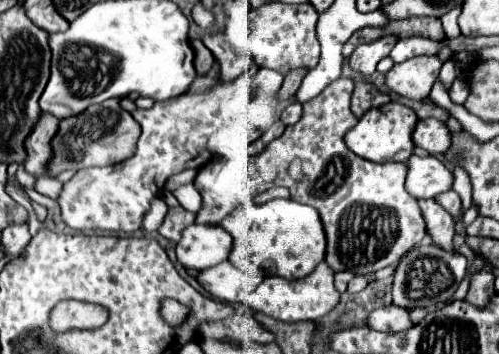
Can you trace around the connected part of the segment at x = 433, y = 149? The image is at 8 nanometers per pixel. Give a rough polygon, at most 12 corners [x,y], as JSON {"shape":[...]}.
{"shape":[[419,119],[413,143],[443,155],[451,135],[443,121]]}

